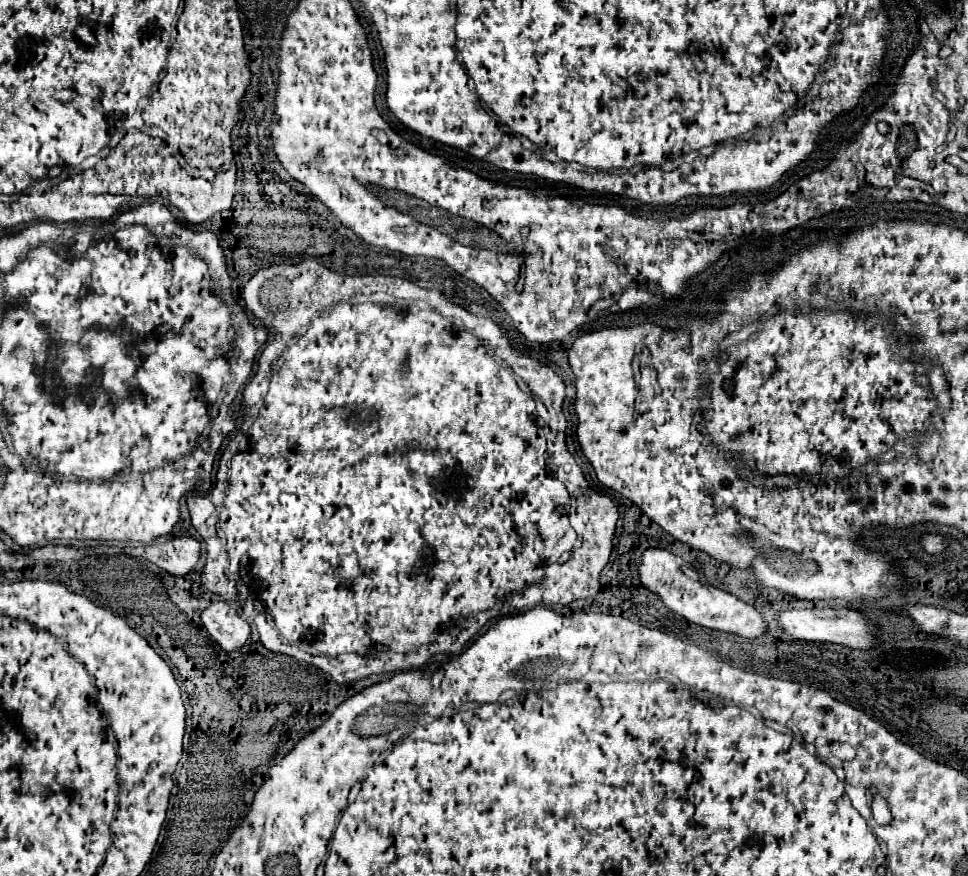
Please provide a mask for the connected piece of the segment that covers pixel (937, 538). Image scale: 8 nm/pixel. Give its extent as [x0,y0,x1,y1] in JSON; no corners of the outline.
[920,534,946,555]

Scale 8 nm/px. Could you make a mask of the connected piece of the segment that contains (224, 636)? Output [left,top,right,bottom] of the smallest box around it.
[202,601,250,653]

